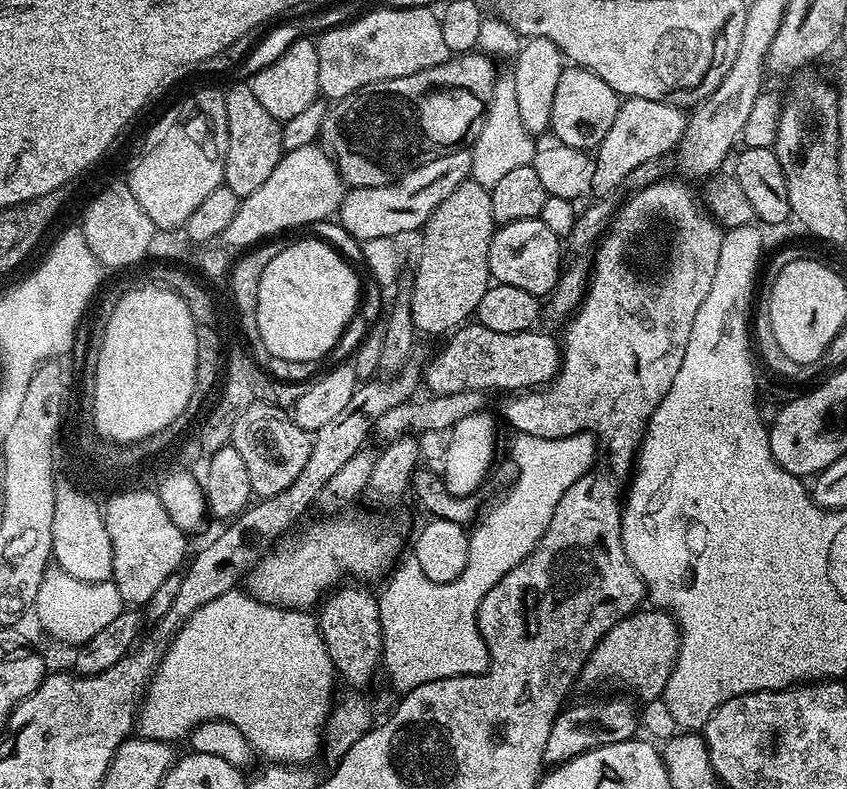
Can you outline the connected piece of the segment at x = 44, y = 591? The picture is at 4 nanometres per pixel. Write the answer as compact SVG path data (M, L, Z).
M53 567L44 573L42 586L38 586L34 613L40 619L41 626L54 639L61 640L64 644L84 646L125 608L124 599L118 594L118 586L111 580L82 582L61 568Z

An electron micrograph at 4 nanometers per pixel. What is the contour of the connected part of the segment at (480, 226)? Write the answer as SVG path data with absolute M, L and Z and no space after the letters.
M466 179L425 222L419 237L420 265L410 295L417 333L443 337L461 327L475 313L478 302L482 302L482 294L490 287L488 255L492 234L498 227L490 210L491 197L489 189L474 179Z

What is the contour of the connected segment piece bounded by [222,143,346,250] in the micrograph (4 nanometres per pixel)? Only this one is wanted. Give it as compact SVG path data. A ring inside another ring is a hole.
M319 143L285 152L278 166L274 166L274 174L270 174L254 194L241 199L234 222L226 226L223 243L232 250L247 250L268 238L264 236L284 232L287 228L300 228L303 224L316 224L339 209L345 191L346 185L336 163Z

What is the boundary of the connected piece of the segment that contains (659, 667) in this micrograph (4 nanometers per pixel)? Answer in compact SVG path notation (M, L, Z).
M637 610L631 612L622 622L614 625L610 631L603 636L590 654L590 658L584 663L580 672L580 680L588 684L621 684L629 693L637 692L644 700L659 701L664 694L664 687L674 670L674 662L680 653L680 629L676 626L676 619L671 611L651 610L644 612Z

